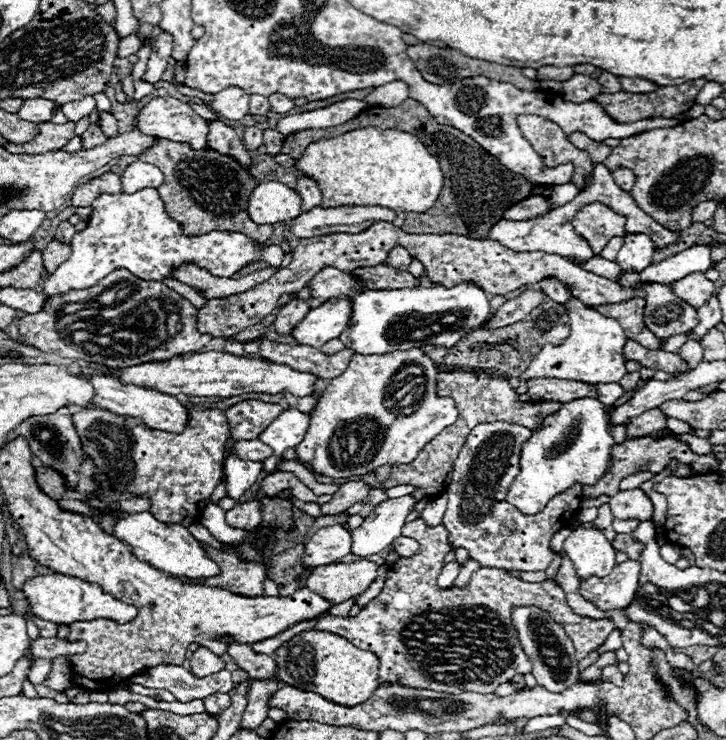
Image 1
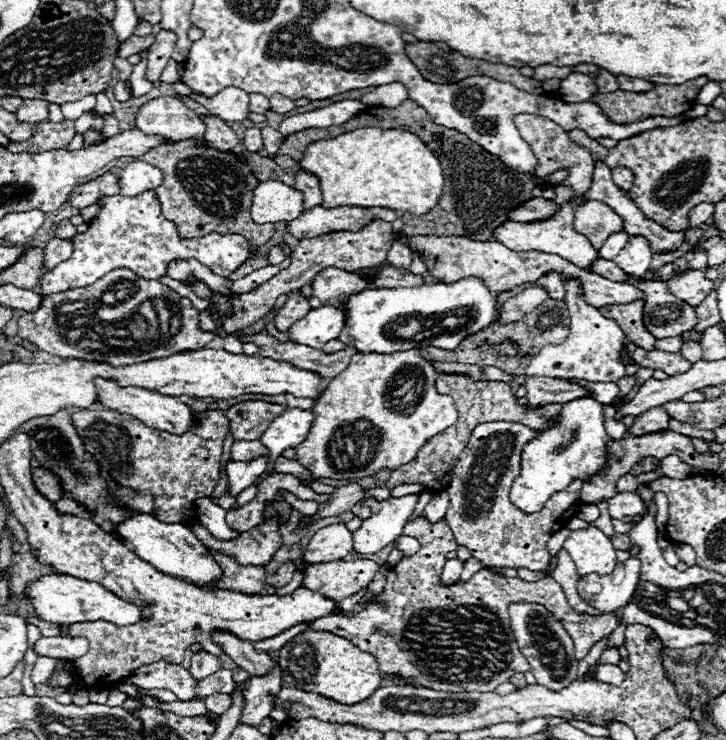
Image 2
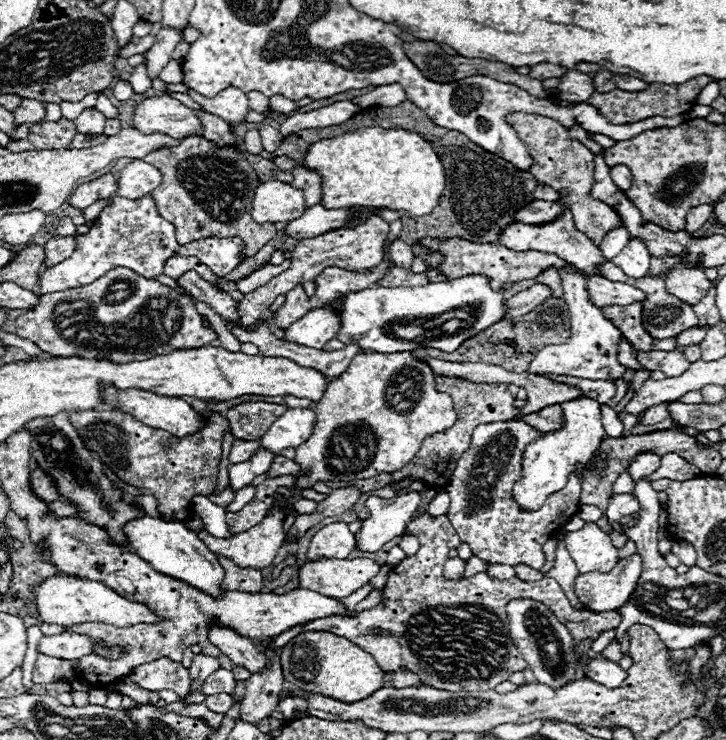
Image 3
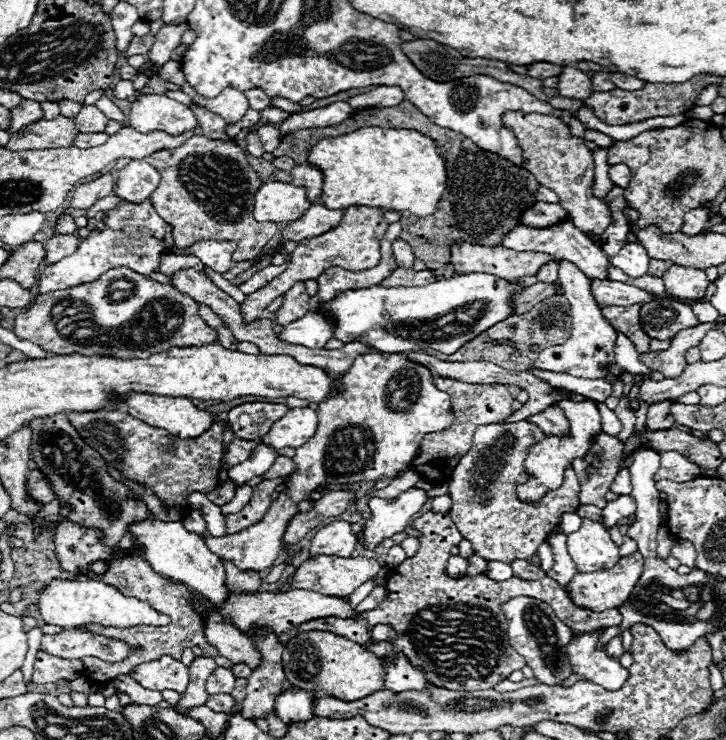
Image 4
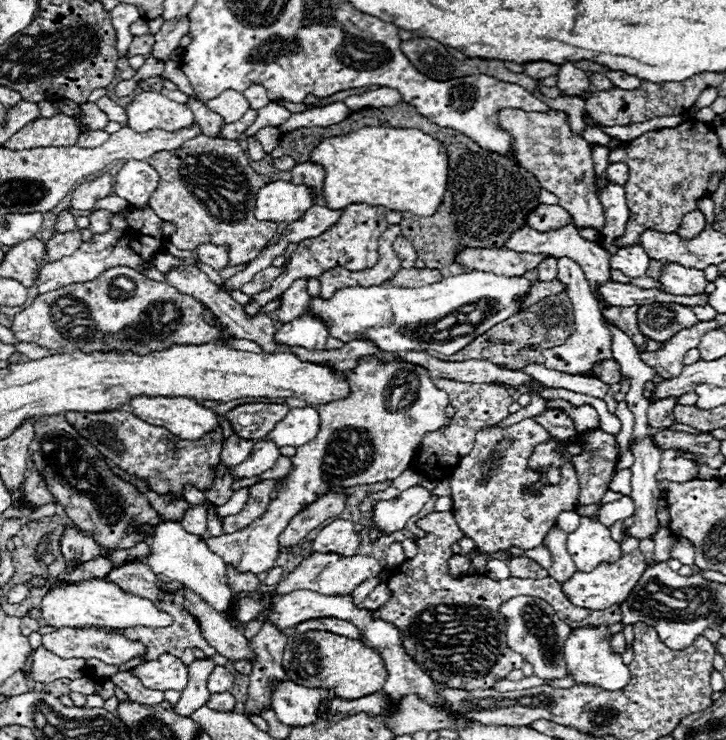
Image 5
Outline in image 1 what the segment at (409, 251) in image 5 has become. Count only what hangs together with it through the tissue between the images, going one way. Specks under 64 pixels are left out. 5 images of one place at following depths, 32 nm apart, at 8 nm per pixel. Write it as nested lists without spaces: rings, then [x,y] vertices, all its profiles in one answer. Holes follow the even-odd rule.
[[[400,246],[392,248],[390,254],[388,254],[388,258],[386,258],[386,264],[388,264],[388,266],[392,266],[392,268],[400,268],[400,270],[408,270],[410,262],[412,262],[410,254],[408,254],[404,248],[400,248]]]

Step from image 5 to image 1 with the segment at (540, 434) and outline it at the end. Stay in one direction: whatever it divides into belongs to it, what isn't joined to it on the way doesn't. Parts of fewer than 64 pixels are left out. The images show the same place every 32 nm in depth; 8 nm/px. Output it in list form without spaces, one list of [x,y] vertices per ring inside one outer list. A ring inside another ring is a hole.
[[[510,422],[478,424],[468,434],[464,448],[454,462],[452,482],[446,490],[448,506],[442,524],[448,528],[450,546],[466,548],[470,558],[482,568],[492,566],[514,572],[546,570],[556,556],[556,552],[550,548],[552,536],[560,528],[566,528],[580,510],[580,484],[572,486],[560,496],[554,496],[536,516],[526,516],[504,500],[514,476],[520,470],[520,444],[524,444],[524,440],[530,436],[532,430]]]

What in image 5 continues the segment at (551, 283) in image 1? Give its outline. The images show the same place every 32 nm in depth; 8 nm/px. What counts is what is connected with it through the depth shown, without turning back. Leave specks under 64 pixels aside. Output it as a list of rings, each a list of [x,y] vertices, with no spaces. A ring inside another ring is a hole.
[[[548,256],[540,266],[538,266],[538,280],[546,280],[552,282],[558,278],[557,259],[553,256]]]

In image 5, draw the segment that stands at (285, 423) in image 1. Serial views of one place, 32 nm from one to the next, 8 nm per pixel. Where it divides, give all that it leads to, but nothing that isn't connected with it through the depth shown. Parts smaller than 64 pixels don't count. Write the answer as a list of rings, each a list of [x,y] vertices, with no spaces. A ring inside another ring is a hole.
[[[304,406],[304,408],[290,408],[288,416],[276,424],[276,428],[264,438],[272,440],[278,448],[282,446],[302,446],[310,442],[318,434],[320,426],[320,416],[316,408]]]

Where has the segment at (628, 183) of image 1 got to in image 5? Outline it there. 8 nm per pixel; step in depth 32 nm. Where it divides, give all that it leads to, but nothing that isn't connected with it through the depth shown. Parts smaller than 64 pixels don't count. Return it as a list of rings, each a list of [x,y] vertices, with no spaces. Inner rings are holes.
[[[616,162],[616,164],[610,164],[608,166],[608,170],[606,170],[606,174],[608,174],[608,180],[610,182],[614,182],[614,184],[626,184],[628,182],[628,166],[626,164],[622,164],[622,162]]]

